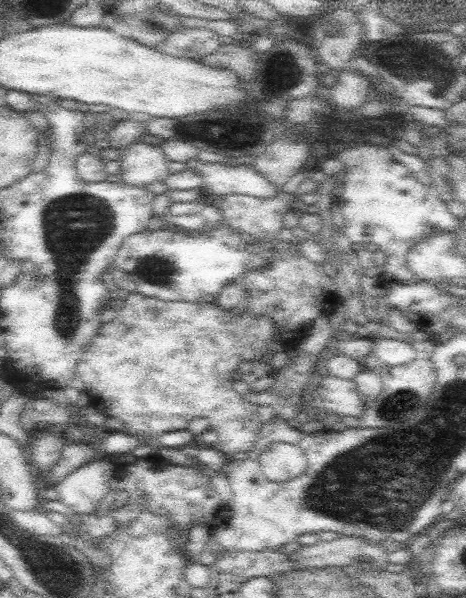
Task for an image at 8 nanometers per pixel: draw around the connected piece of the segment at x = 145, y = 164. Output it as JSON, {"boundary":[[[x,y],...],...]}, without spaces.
{"boundary":[[[136,142],[124,150],[121,180],[132,186],[149,187],[171,175],[168,158],[160,146]]]}

